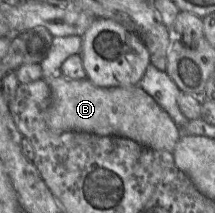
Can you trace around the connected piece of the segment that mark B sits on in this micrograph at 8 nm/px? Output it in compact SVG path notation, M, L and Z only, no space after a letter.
M61 75L46 82L51 91L47 126L53 133L74 131L118 136L155 150L171 152L183 135L169 114L138 85L103 88L94 85L88 78L74 80Z

